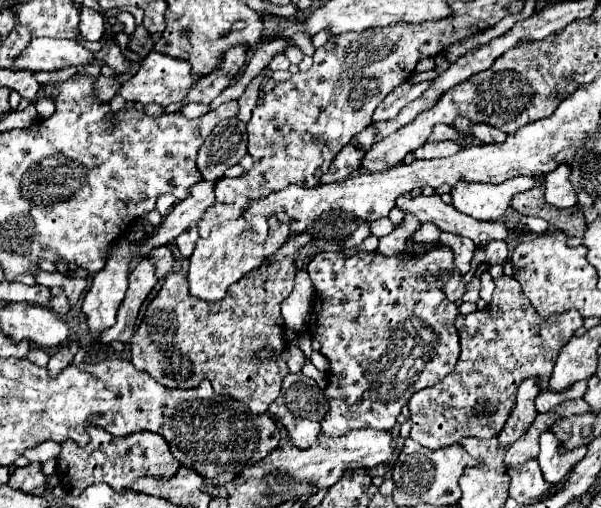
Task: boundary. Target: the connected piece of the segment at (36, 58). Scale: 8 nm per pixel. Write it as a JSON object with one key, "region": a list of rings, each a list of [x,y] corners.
{"region":[[[32,39],[24,53],[16,59],[16,67],[26,71],[60,71],[80,65],[104,65],[92,51],[68,39]]]}

